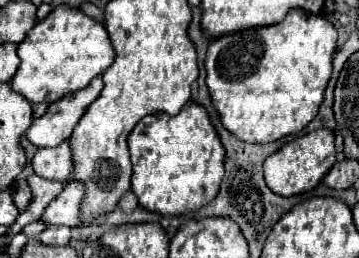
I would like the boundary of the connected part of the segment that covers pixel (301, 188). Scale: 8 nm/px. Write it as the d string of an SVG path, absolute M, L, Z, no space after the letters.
M317 129L311 131L303 137L295 137L293 141L285 143L281 149L277 149L273 155L267 157L267 161L263 163L263 171L265 171L265 181L267 185L283 195L283 197L291 197L291 195L299 195L299 193L307 193L311 191L325 175L327 171L333 167L335 163L335 135L331 129Z

